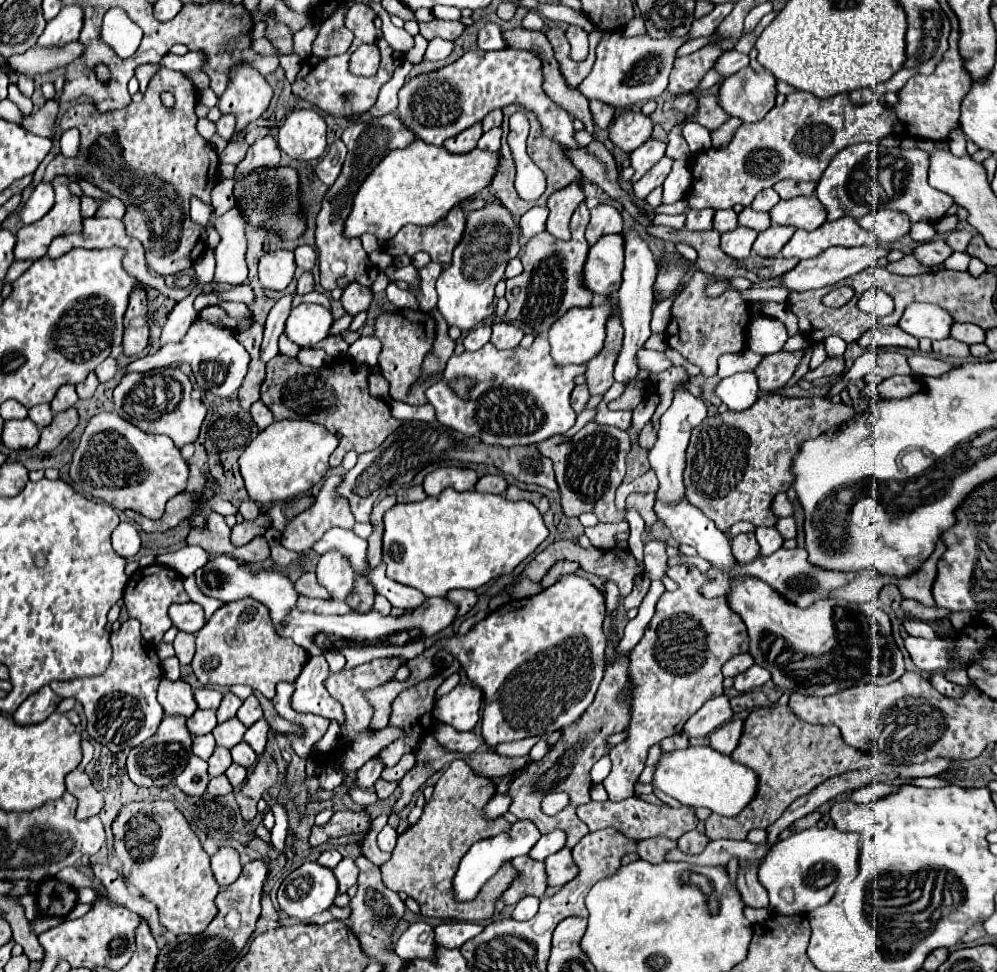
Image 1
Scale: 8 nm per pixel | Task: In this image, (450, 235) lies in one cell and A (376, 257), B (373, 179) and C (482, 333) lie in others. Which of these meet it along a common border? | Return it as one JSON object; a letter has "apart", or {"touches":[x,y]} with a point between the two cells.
{"A":{"touches":[386,252]},"B":{"touches":[421,225]},"C":"apart"}

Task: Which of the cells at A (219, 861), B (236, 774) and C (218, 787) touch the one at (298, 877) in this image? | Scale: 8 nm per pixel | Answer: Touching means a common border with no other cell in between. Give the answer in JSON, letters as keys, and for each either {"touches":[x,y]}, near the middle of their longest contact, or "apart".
{"A":"apart","B":"apart","C":"apart"}

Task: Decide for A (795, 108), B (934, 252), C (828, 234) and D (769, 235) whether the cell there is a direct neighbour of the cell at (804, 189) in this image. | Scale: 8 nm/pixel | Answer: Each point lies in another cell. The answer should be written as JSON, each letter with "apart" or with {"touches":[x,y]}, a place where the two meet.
{"A":{"touches":[795,180]},"B":"apart","C":"apart","D":"apart"}

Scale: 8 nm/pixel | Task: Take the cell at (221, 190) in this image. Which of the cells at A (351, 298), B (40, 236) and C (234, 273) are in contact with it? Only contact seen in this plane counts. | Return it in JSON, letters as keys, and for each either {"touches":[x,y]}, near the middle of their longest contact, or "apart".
{"A":"apart","B":"apart","C":{"touches":[224,212]}}

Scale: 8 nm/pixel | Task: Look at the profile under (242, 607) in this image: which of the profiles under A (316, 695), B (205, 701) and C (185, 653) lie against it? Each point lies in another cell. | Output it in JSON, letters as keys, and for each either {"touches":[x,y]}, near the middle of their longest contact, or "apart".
{"A":{"touches":[302,669]},"B":{"touches":[212,686]},"C":{"touches":[195,649]}}

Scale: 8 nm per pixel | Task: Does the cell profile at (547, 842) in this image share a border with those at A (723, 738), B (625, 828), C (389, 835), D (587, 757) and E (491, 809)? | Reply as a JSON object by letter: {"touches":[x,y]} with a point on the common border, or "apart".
{"A":"apart","B":"apart","C":"apart","D":{"touches":[559,830]},"E":"apart"}

